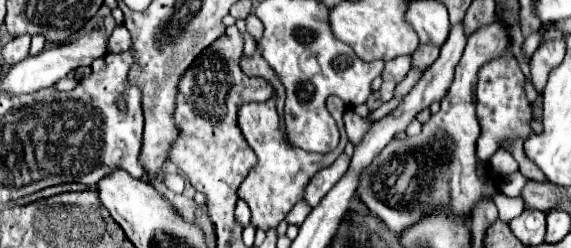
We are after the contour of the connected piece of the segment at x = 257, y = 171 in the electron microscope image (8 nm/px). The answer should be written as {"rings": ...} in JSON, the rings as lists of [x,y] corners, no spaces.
{"rings":[[[256,52],[254,58],[250,60],[242,60],[242,70],[248,74],[248,76],[260,76],[264,80],[268,80],[276,94],[266,100],[266,102],[248,102],[248,104],[242,104],[240,112],[238,112],[238,122],[240,122],[240,128],[242,128],[242,134],[246,138],[246,142],[252,146],[254,154],[258,156],[258,162],[256,166],[252,168],[252,172],[248,174],[248,178],[242,182],[238,194],[240,198],[246,200],[246,204],[250,206],[252,210],[252,224],[254,228],[262,228],[262,230],[268,230],[268,228],[274,228],[280,224],[280,220],[286,218],[286,214],[292,210],[292,206],[304,198],[304,190],[308,186],[308,180],[320,170],[318,166],[318,160],[322,158],[322,168],[330,166],[336,156],[340,156],[344,152],[344,146],[348,142],[348,136],[344,132],[344,122],[342,122],[342,116],[344,116],[344,110],[346,110],[346,104],[332,96],[326,100],[326,108],[330,112],[330,116],[336,120],[338,124],[338,130],[340,130],[340,144],[336,146],[336,150],[328,152],[328,154],[312,154],[312,152],[304,152],[302,148],[294,148],[288,138],[286,138],[286,132],[284,132],[284,126],[282,126],[282,102],[284,102],[284,88],[278,80],[278,76],[272,72],[272,68],[268,68],[266,60]]]}

